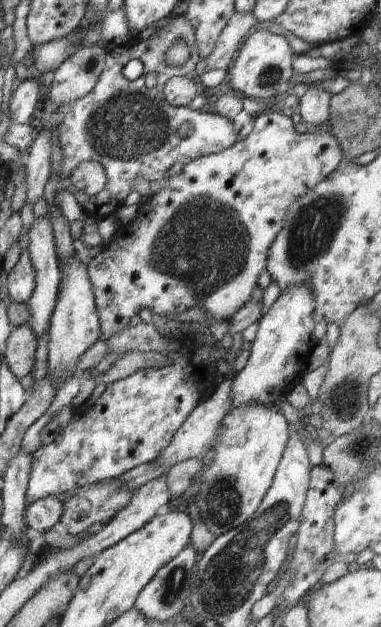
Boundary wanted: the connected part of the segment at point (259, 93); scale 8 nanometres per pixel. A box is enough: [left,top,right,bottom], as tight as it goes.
[229,30,294,103]

